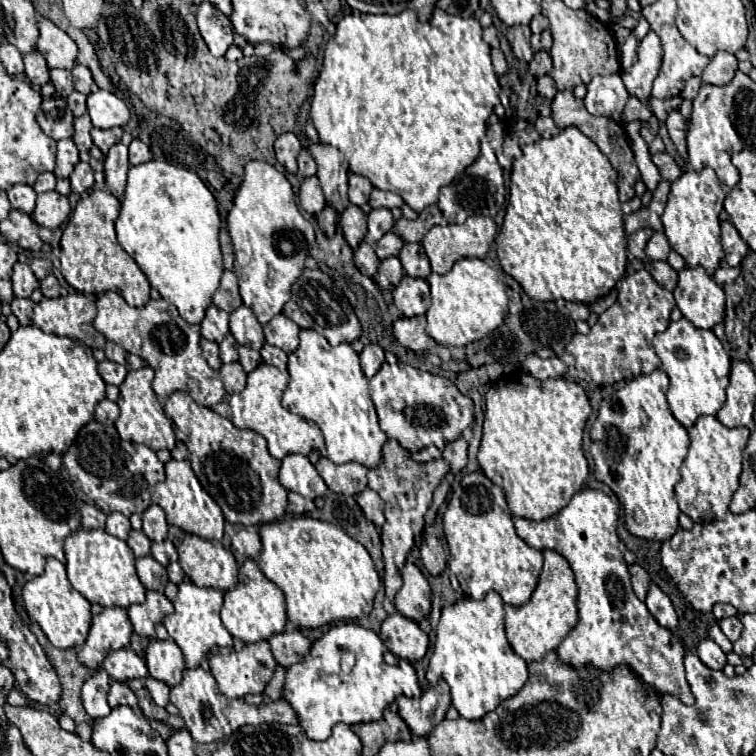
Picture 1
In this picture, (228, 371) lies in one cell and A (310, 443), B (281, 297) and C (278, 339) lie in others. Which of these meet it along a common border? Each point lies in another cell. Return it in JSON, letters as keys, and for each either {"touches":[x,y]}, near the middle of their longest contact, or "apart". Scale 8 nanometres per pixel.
{"A":{"touches":[240,390]},"B":"apart","C":"apart"}

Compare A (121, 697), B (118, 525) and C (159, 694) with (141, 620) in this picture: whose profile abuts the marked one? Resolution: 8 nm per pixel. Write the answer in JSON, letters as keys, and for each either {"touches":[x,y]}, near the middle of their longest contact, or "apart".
{"A":"apart","B":"apart","C":"apart"}

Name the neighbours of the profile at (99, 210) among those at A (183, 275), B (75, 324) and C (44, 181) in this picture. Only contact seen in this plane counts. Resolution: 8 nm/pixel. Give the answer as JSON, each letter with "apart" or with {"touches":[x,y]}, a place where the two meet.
{"A":{"touches":[126,251]},"B":{"touches":[85,294]},"C":"apart"}

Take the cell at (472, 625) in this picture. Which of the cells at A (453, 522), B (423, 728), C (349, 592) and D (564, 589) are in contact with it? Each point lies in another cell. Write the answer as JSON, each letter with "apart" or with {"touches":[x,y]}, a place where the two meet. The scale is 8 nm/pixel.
{"A":{"touches":[484,596]},"B":{"touches":[437,682]},"C":"apart","D":{"touches":[508,641]}}

